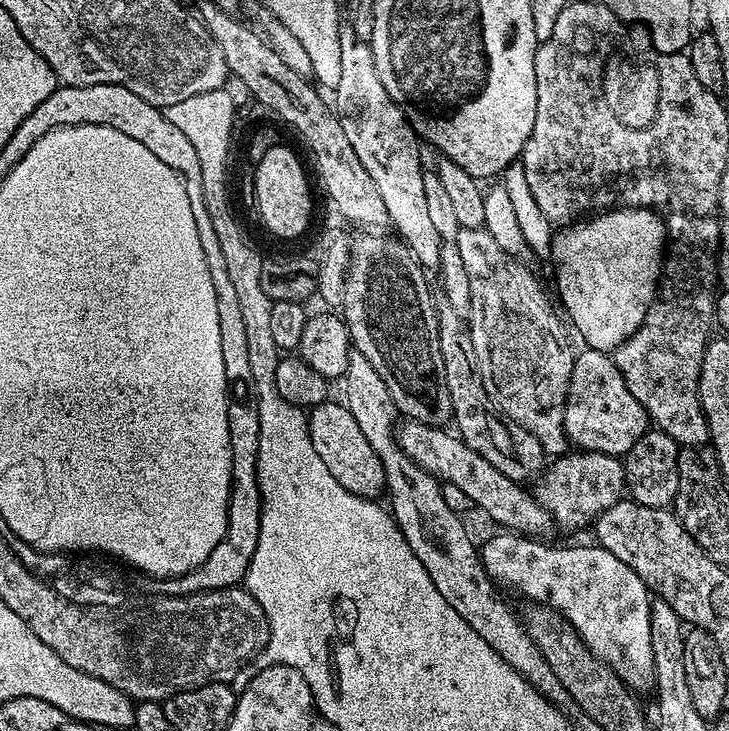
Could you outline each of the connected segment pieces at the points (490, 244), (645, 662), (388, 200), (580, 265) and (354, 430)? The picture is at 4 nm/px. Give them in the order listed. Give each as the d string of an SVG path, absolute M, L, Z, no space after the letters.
M484 227L461 228L454 243L458 246L458 254L462 254L466 275L470 277L470 306L466 309L466 323L470 342L474 342L474 355L478 357L478 370L482 386L486 386L486 394L490 394L497 408L509 420L530 430L549 457L565 455L569 451L570 441L564 433L564 407L574 356L560 345L556 337L560 324L552 313L551 302L531 270L524 265L525 261L506 254L506 250L502 250L502 246L490 238Z
M515 532L499 534L490 537L478 552L493 582L504 583L528 602L542 604L564 617L585 646L629 688L641 690L653 683L656 663L650 642L650 589L626 562L618 562L610 550L599 546L551 548Z
M344 26L340 29L340 46L342 48L342 78L334 89L334 96L336 96L334 111L342 122L342 131L346 133L350 146L354 146L354 154L358 154L362 166L366 166L370 178L374 178L374 186L378 186L378 194L382 194L382 203L386 206L388 223L393 229L396 227L395 235L407 244L425 270L439 269L442 241L438 230L434 230L432 225L426 206L426 194L422 187L425 169L420 168L421 141L408 119L404 117L404 111L394 102L394 98L390 98L390 94L386 94L386 86L382 86L382 78L378 78L378 70L374 66L371 43L367 39L360 39L351 26Z
M613 208L561 227L552 237L551 263L556 263L556 292L587 347L615 353L626 338L642 326L650 306L658 299L658 285L666 255L664 217L651 208Z
M325 402L316 405L308 412L308 433L310 442L314 442L314 450L322 462L326 462L326 470L334 474L338 486L350 490L350 494L358 494L361 498L376 496L385 491L384 471L378 454L366 442L362 430L358 430L358 422L354 422L354 414L343 403Z

